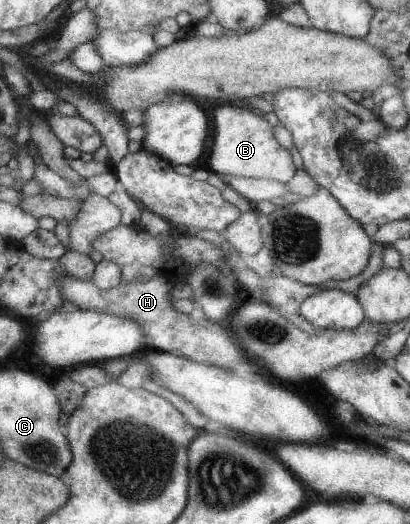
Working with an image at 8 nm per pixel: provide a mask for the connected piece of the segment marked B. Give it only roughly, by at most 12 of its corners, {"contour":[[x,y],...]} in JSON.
{"contour":[[245,108],[213,116],[207,166],[220,177],[295,174],[272,126]]}

